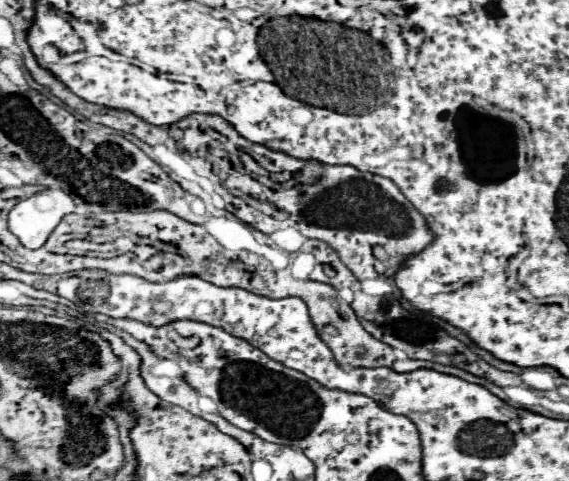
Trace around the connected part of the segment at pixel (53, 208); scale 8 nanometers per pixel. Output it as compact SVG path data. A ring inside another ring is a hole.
M43 190L39 194L33 194L27 200L21 200L15 206L15 222L9 222L9 230L19 238L19 242L25 248L41 248L49 234L55 230L55 226L61 222L63 216L73 212L73 198L69 194L65 194L63 190Z

